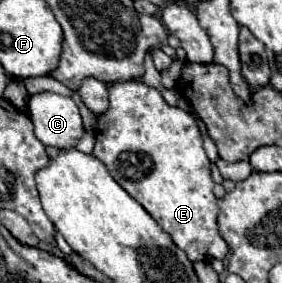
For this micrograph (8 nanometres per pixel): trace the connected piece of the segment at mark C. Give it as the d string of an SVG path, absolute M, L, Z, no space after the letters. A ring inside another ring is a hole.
M36 93L30 97L28 113L34 125L34 135L46 147L72 149L84 135L82 117L72 97Z

